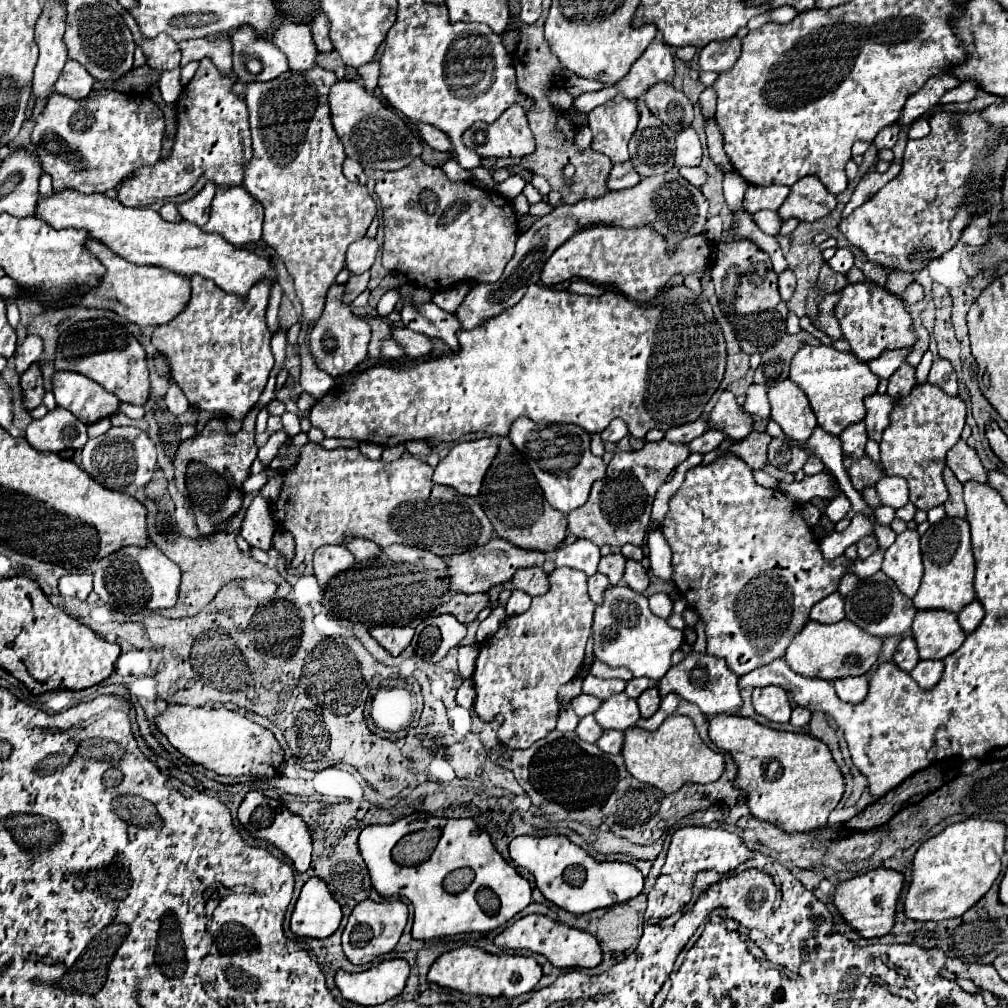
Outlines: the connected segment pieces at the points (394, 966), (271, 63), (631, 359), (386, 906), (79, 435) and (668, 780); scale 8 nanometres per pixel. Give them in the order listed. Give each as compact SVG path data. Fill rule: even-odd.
M393 958L383 960L381 964L359 974L347 974L341 970L337 972L335 982L347 1000L357 1002L361 1006L375 1006L391 998L397 998L405 988L407 976L409 976L407 960Z
M251 26L239 28L233 36L233 70L239 74L243 82L267 82L275 80L277 76L289 72L289 62L279 48L275 48L267 38L257 36ZM257 58L263 64L259 74L251 74L247 70L247 60Z
M531 284L521 298L521 302L503 314L487 320L487 324L481 324L479 328L473 330L463 330L459 332L459 342L461 342L461 352L445 358L435 358L435 360L421 360L417 364L407 364L407 366L373 366L355 376L355 380L349 386L349 392L337 392L329 390L321 400L315 402L315 406L309 410L309 420L315 428L319 428L327 438L353 438L359 442L373 442L381 446L397 446L409 440L439 440L439 442L453 442L469 432L487 432L495 436L507 436L511 424L527 416L533 422L569 422L585 428L589 434L599 434L603 432L613 418L625 420L629 434L633 438L645 438L645 434L651 428L659 428L667 432L669 428L687 424L697 420L703 414L705 404L711 400L715 390L719 388L723 374L725 374L725 364L727 364L727 346L723 338L723 330L717 324L717 318L713 314L713 308L709 300L703 294L693 294L687 286L667 286L663 288L663 294L657 298L663 300L663 304L637 304L631 298L627 298L623 292L617 290L607 290L601 296L581 296L573 294L569 290L555 290L555 288L545 288Z
M363 900L355 906L355 910L349 916L349 922L343 930L343 950L349 962L361 966L373 962L377 956L391 952L407 924L407 904L395 900L395 902L373 902L373 900Z
M55 408L41 420L33 420L25 430L25 438L41 452L61 452L65 448L77 450L87 442L87 426L65 408Z
M671 714L655 732L639 732L639 728L629 728L625 732L623 758L631 776L639 782L651 784L665 794L677 792L683 784L711 784L725 772L725 756L713 752L701 738L689 716Z

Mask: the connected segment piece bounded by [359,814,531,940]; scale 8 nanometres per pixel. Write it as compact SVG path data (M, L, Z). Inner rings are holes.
M411 814L393 824L373 824L363 828L359 836L359 850L369 868L373 888L381 896L405 896L415 906L415 926L413 938L431 940L439 936L455 936L461 932L489 932L511 920L531 902L531 884L501 858L495 850L489 834L481 830L473 818L449 818L441 830L439 844L435 852L419 866L403 868L391 860L391 848L415 828L423 828L423 814ZM459 868L471 868L475 880L471 886L459 894L449 894L443 888L443 880L449 872Z

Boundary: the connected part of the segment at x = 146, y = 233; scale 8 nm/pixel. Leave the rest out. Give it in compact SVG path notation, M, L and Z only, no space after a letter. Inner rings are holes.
M63 190L59 194L41 198L35 216L39 216L41 220L47 220L47 224L51 224L53 228L59 228L59 230L63 230L63 228L87 228L93 238L99 238L103 244L111 246L113 252L117 252L119 256L123 256L129 262L161 266L165 270L177 272L179 276L195 276L197 274L197 276L213 280L221 290L225 290L229 294L235 294L235 296L239 296L243 300L247 298L251 286L261 282L263 278L267 278L269 284L277 282L277 272L273 270L273 266L271 266L271 262L267 258L263 258L263 256L259 256L255 252L249 252L245 248L233 246L219 234L207 234L199 226L195 226L195 224L191 224L187 220L181 220L181 222L173 224L173 222L163 220L151 208L127 208L119 200L107 198L105 194L89 194L87 196L87 194L79 194L75 190Z

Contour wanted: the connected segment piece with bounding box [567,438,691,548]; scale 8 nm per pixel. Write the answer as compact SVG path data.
M669 440L647 442L637 452L615 452L607 466L607 478L593 484L589 500L567 514L569 534L577 538L591 540L597 546L609 544L621 548L623 544L643 546L645 530L651 520L651 504L657 488L667 480L667 476L689 456L689 446Z

